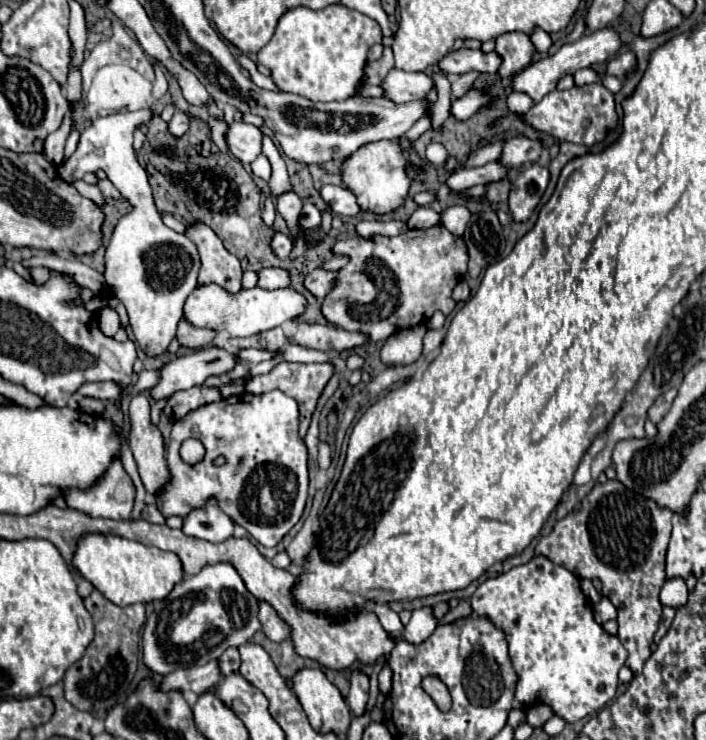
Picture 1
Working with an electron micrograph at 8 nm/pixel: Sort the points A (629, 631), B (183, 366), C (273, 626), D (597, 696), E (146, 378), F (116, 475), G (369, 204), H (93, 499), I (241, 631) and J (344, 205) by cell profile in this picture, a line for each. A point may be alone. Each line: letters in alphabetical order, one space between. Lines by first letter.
A
B
C
D
E
F H
G
I
J

